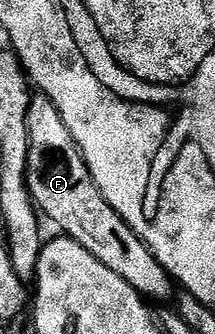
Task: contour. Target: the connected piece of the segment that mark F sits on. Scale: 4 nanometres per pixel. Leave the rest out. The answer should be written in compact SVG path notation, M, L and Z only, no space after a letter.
M35 97L27 110L29 127L29 161L27 162L27 188L31 201L44 216L47 215L60 227L66 238L77 241L101 265L109 265L117 277L129 281L133 289L148 301L170 300L173 295L173 280L153 257L146 243L137 232L115 212L113 205L105 201L101 189L93 181L85 157L73 141L73 133L65 125L61 113L46 97Z

